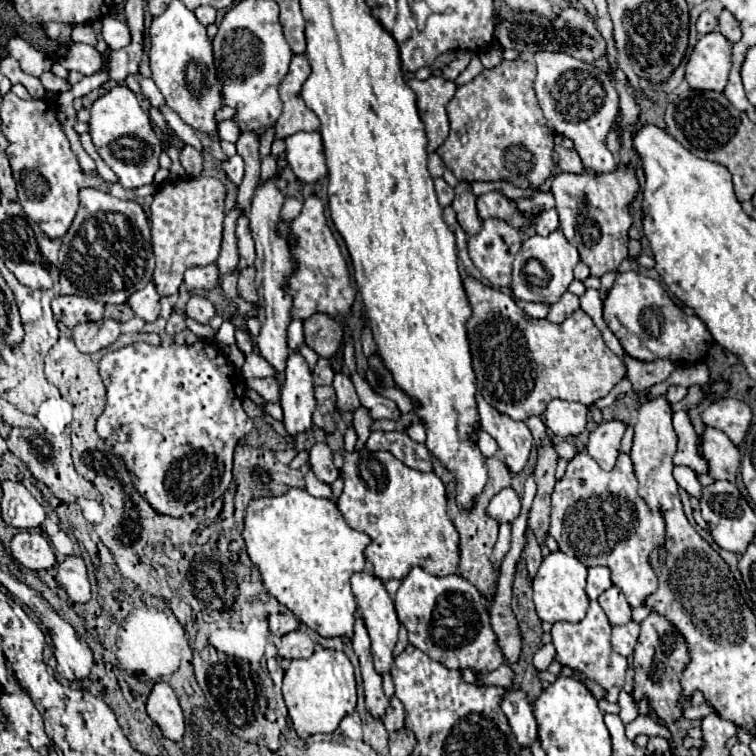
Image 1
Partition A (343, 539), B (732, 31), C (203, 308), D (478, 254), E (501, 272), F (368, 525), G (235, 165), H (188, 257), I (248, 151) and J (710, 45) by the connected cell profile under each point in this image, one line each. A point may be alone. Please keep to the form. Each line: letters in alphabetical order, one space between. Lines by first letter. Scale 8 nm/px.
A
B
C
D E
F
G
H
I
J

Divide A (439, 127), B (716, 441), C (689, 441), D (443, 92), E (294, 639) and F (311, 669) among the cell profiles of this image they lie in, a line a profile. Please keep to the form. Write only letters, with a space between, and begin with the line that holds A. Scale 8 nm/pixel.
A D
B
C
E
F

